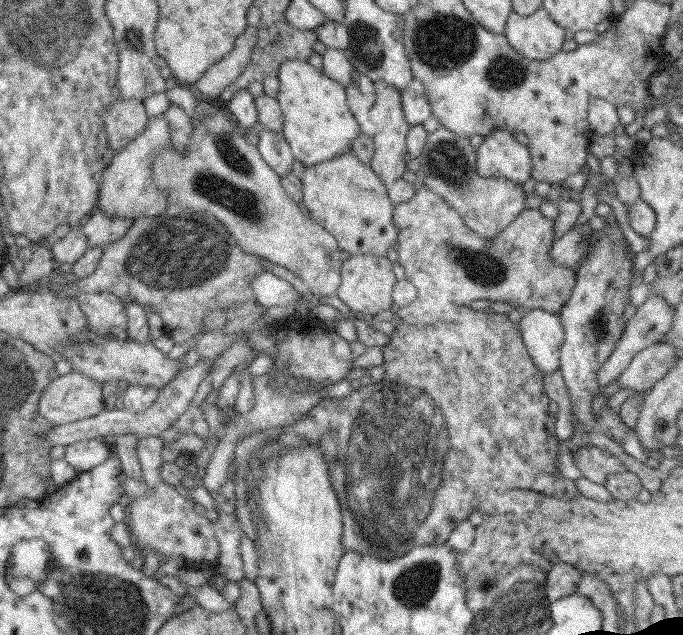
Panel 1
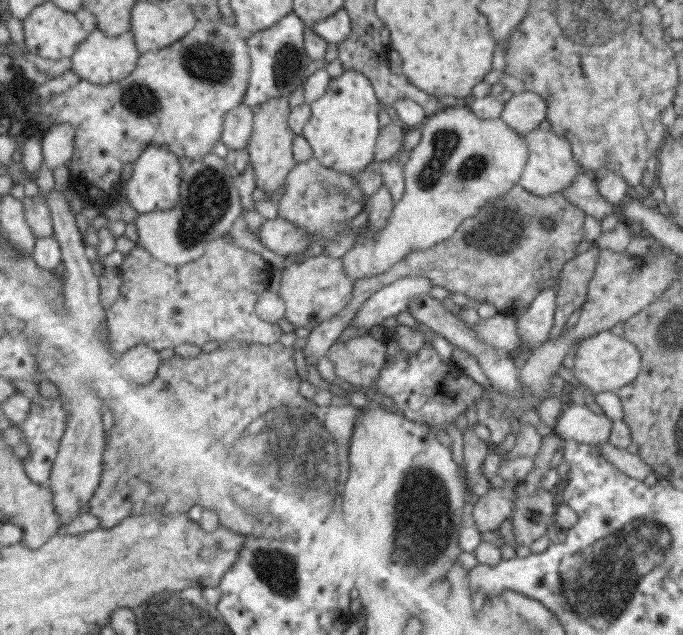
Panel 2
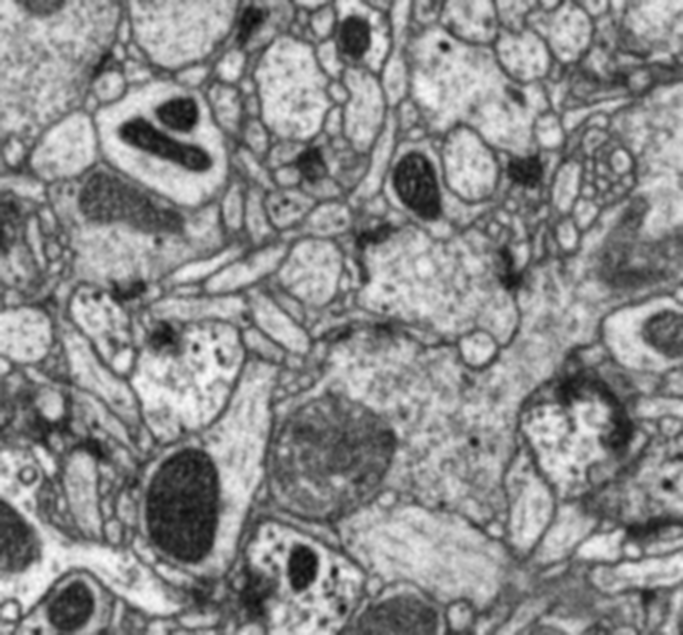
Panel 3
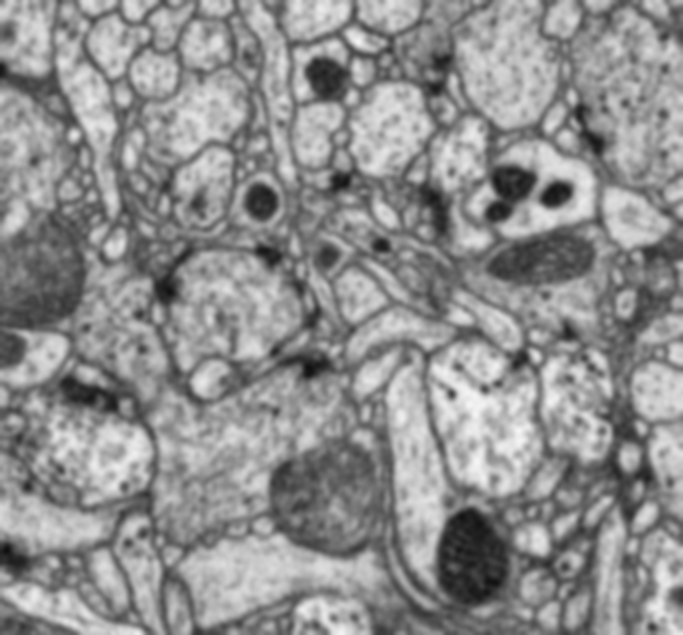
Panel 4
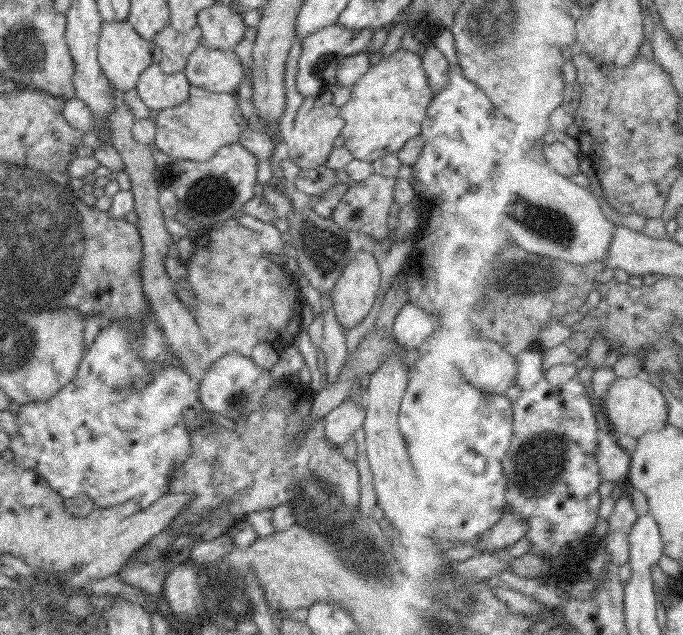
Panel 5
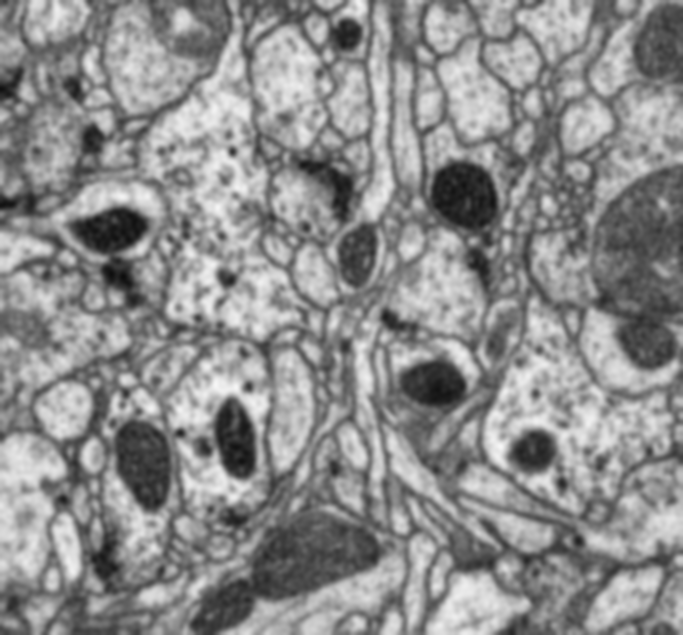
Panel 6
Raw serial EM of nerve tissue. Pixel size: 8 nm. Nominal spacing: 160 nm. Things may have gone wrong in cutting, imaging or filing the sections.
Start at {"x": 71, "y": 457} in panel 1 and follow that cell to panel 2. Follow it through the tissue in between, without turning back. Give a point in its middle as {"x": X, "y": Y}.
{"x": 578, "y": 424}

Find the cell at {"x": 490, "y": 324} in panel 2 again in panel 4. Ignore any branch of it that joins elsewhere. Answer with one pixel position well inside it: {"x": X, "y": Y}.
{"x": 402, "y": 324}

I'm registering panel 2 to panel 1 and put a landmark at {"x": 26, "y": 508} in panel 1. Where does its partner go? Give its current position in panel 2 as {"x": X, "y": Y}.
{"x": 664, "y": 477}

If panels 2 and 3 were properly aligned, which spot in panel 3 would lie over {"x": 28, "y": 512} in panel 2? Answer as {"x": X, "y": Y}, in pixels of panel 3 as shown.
{"x": 565, "y": 523}

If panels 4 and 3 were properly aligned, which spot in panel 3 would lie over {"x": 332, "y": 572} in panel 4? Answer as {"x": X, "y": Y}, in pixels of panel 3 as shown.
{"x": 308, "y": 524}

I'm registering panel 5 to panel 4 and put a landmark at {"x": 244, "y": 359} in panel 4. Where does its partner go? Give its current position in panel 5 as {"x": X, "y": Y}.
{"x": 243, "y": 363}

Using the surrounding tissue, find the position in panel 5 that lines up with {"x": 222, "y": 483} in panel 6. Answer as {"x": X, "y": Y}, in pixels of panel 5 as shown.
{"x": 442, "y": 505}

